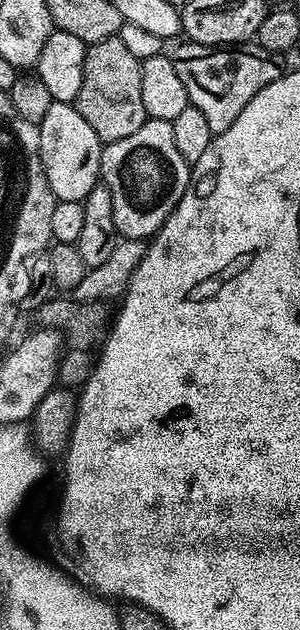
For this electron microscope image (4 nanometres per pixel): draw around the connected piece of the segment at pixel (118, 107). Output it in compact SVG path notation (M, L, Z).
M120 38L104 40L88 45L83 62L83 86L75 101L79 114L95 130L102 145L119 142L139 130L147 119L143 110L143 93L141 86L141 61L135 58L123 46Z

